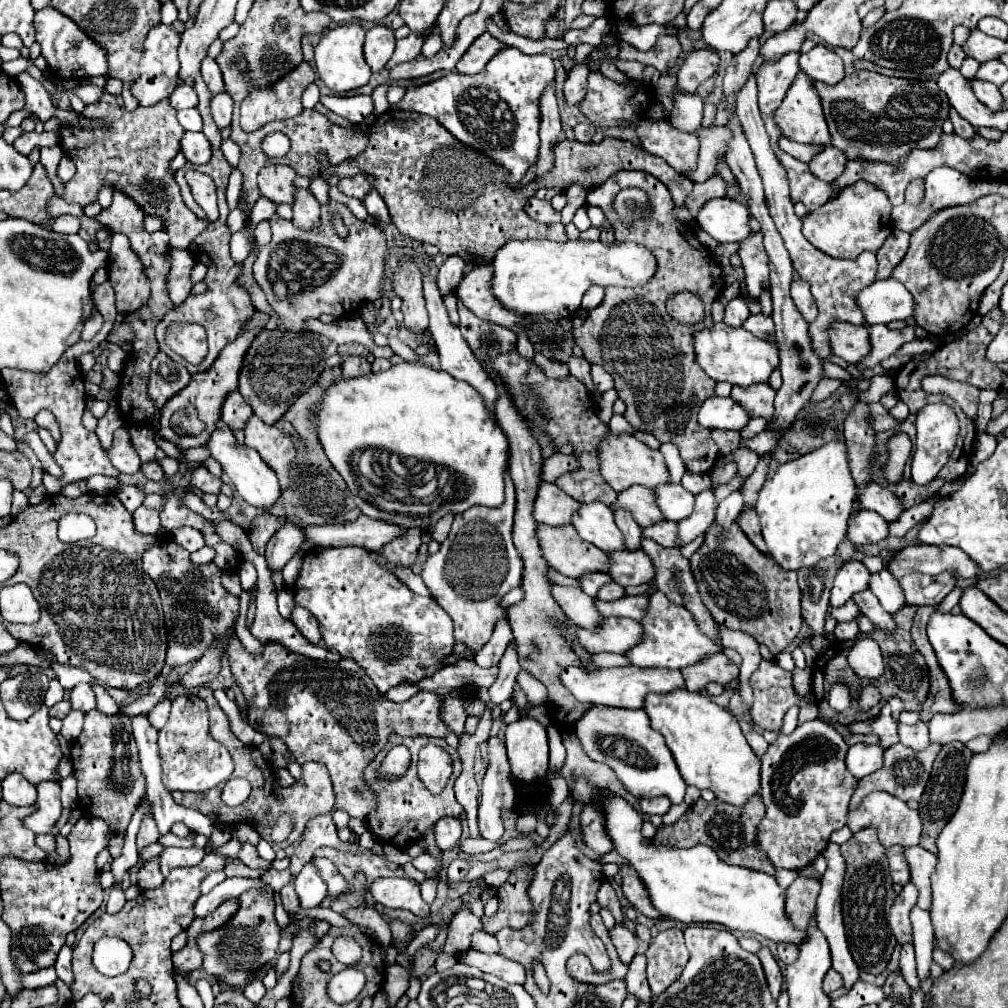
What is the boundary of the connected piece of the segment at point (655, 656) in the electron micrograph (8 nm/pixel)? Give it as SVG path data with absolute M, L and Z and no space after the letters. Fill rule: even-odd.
M656 591L650 595L646 615L642 617L642 629L644 629L642 633L646 633L646 637L642 637L642 645L634 645L634 649L630 649L630 653L626 653L626 659L638 667L684 669L686 665L692 665L692 663L720 651L714 645L714 641L708 639L698 629L692 613L680 605L670 603L662 591Z

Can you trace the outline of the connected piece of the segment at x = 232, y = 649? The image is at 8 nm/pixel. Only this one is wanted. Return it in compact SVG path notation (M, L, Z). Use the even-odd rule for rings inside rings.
M234 639L228 647L228 661L232 667L232 675L248 703L248 723L266 735L280 737L300 765L306 761L324 763L328 767L334 793L336 793L334 809L344 809L354 817L364 817L376 805L374 795L362 789L364 787L362 773L370 765L370 761L378 755L378 751L386 745L388 735L392 731L398 735L428 735L428 737L442 737L442 739L450 733L450 727L440 717L442 711L440 693L420 691L418 695L410 697L404 703L388 701L382 695L378 695L376 685L370 681L364 669L350 659L340 659L338 663L314 661L290 653L280 645L266 645L264 655L254 657L244 651L238 639ZM356 789L362 789L362 795L356 795Z

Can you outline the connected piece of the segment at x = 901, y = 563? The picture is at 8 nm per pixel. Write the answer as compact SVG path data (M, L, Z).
M908 545L902 551L894 555L894 559L888 565L888 571L892 571L896 577L902 577L912 571L938 575L938 573L954 573L956 577L964 579L976 579L982 575L982 569L978 569L978 563L966 557L966 553L958 547L950 545Z

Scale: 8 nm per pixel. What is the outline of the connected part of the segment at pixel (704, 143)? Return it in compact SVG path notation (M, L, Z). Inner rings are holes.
M710 125L710 127L700 127L696 135L700 139L700 153L694 169L690 169L686 177L690 177L694 183L704 183L706 179L718 175L716 169L726 155L726 137L730 137L730 129L726 129L726 125L722 127Z

